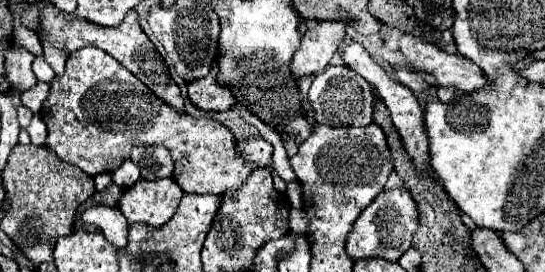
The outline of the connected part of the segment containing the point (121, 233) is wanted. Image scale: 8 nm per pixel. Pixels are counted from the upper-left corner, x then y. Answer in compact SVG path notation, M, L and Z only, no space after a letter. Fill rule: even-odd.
M91 207L83 213L83 223L95 225L115 247L127 245L127 217L117 207Z

